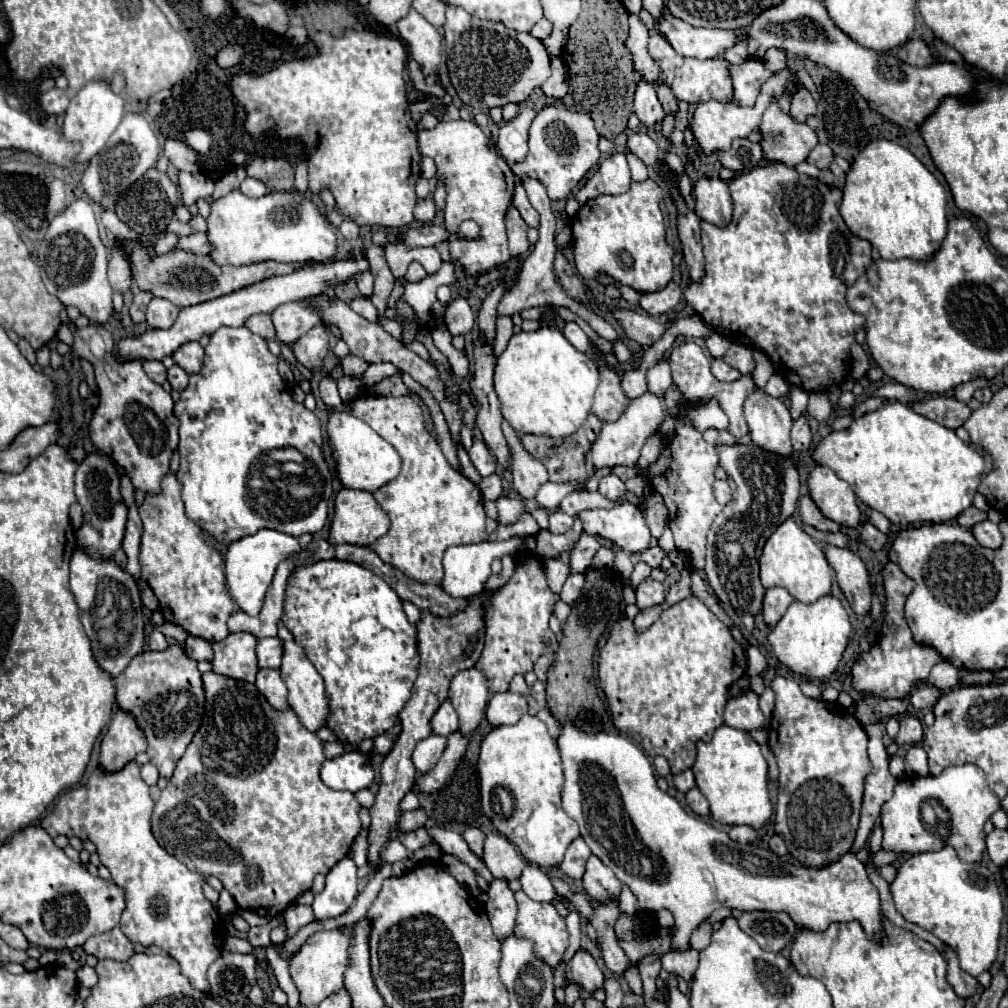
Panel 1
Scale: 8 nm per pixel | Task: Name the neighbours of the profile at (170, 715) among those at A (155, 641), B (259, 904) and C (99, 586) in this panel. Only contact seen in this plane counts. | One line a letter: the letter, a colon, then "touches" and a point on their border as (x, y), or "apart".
A: touches (158, 650)
B: touches (196, 730)
C: touches (129, 663)

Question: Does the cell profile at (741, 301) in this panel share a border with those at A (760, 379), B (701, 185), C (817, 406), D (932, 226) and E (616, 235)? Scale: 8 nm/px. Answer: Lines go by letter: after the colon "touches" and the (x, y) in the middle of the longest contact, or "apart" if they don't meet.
A: touches (768, 359)
B: touches (732, 211)
C: touches (818, 391)
D: touches (848, 226)
E: touches (659, 289)

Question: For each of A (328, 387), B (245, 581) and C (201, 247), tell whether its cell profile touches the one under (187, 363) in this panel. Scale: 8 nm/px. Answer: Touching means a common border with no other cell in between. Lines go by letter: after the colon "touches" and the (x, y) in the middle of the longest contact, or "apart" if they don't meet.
A: apart
B: apart
C: apart

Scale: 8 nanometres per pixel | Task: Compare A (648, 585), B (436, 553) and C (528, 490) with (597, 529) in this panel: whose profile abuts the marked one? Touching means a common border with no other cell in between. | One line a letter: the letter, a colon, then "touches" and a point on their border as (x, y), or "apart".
A: apart
B: apart
C: apart

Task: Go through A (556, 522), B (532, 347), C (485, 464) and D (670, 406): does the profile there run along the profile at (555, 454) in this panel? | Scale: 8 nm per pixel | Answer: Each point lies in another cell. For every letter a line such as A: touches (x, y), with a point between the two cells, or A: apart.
A: apart
B: touches (551, 435)
C: apart
D: touches (585, 459)

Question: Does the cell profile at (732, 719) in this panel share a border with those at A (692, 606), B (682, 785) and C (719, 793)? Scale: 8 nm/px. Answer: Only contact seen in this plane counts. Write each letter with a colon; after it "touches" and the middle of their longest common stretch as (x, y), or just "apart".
A: touches (724, 710)
B: apart
C: touches (736, 728)

